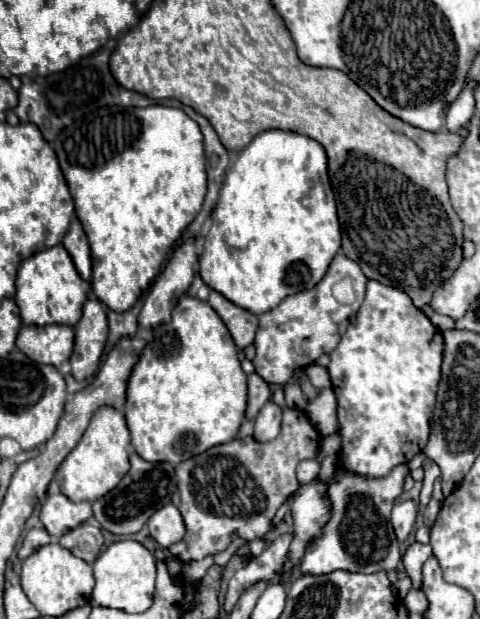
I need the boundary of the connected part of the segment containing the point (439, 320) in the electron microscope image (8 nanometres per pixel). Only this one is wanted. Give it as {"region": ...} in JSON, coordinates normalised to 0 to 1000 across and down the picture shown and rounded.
{"region":[[[883,493],[883,496],[879,496],[879,506],[888,506],[888,512],[896,512],[896,519],[900,519],[917,535],[929,535],[929,532],[942,532],[942,528],[946,528],[946,519],[942,519],[938,512],[904,506],[904,502],[896,499],[896,493]]]}

